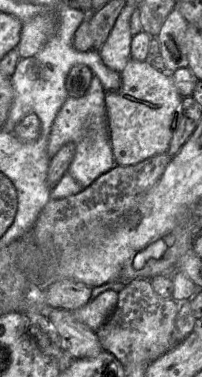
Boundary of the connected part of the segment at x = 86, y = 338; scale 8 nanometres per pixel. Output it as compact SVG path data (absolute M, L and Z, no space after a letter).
M49 308L46 317L57 331L61 347L74 359L95 358L104 350L96 332L77 320L72 311Z

